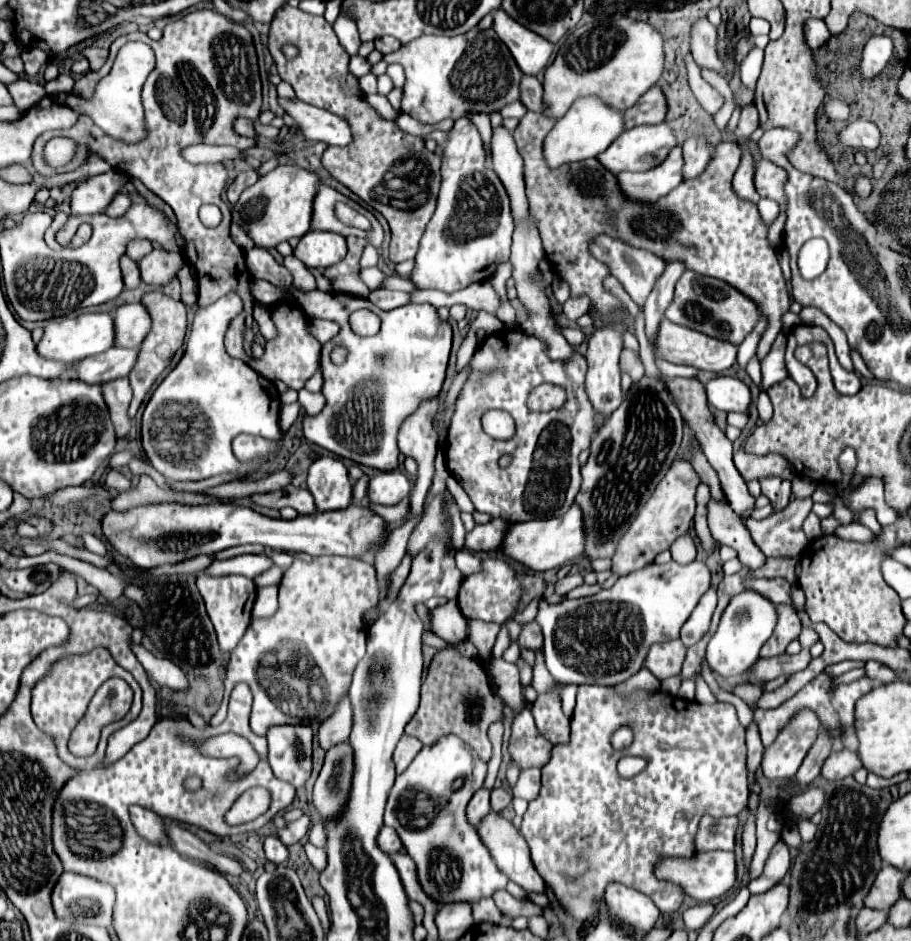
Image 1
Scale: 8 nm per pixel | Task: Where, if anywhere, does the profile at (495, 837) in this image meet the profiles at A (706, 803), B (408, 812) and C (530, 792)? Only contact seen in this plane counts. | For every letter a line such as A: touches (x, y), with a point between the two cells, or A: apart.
A: touches (531, 858)
B: touches (492, 856)
C: apart

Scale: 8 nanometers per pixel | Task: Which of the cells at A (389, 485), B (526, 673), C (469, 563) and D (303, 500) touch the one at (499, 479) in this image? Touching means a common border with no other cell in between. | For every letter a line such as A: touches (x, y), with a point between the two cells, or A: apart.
A: apart
B: apart
C: apart
D: apart

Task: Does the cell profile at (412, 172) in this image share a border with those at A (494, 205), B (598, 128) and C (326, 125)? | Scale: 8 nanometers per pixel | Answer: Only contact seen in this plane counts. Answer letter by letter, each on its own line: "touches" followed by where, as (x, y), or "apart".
A: touches (436, 203)
B: apart
C: touches (334, 114)

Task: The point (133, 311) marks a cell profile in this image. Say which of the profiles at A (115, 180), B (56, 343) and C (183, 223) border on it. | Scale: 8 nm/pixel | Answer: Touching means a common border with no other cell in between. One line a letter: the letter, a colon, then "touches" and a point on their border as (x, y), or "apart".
A: apart
B: touches (113, 327)
C: apart

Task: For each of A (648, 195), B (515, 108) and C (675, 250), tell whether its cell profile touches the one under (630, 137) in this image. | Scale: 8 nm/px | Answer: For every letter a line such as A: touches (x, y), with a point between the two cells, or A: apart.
A: touches (649, 168)
B: apart
C: touches (604, 166)

